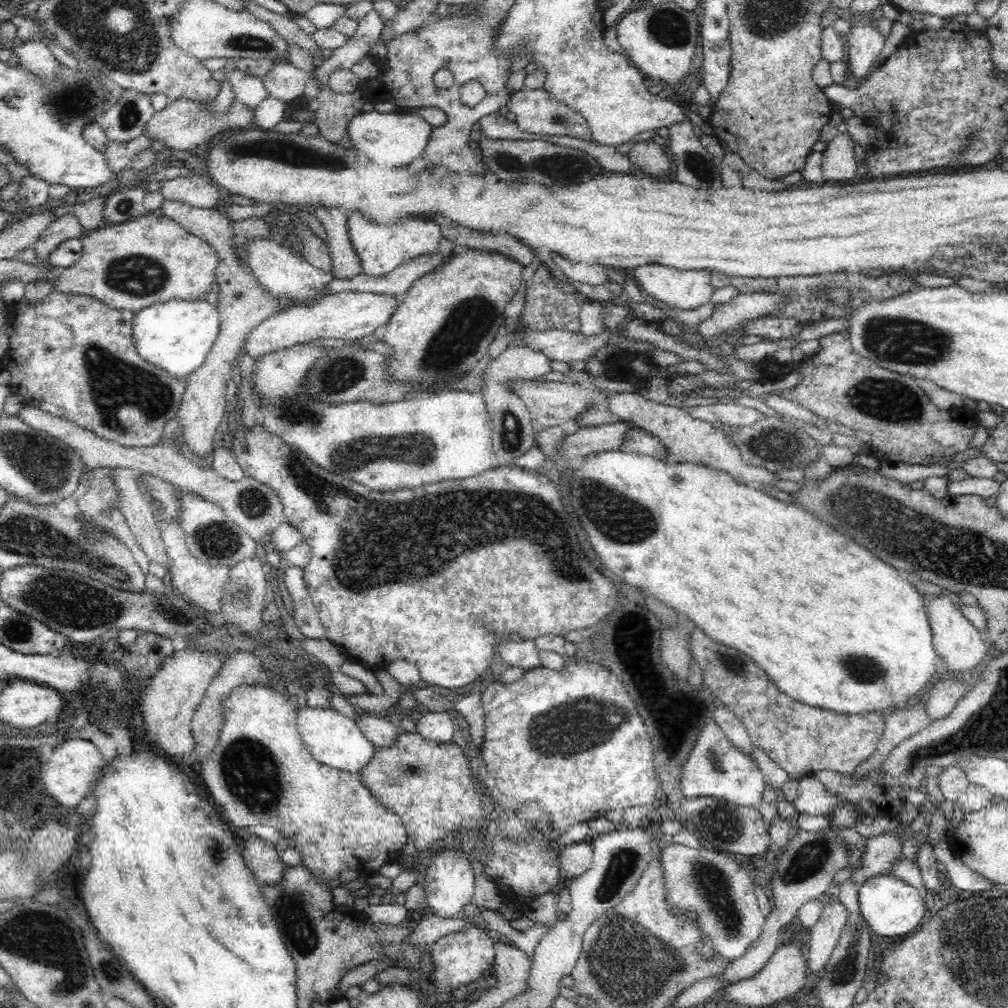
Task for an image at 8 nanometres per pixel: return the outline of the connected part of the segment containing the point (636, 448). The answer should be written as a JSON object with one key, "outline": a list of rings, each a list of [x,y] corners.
{"outline":[[[631,427],[625,434],[624,443],[619,445],[618,452],[623,454],[640,454],[666,463],[669,451],[656,439],[651,432]]]}

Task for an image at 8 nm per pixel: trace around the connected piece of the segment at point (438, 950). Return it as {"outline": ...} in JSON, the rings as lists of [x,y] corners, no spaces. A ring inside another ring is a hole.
{"outline":[[[477,928],[448,934],[430,947],[433,958],[431,980],[435,984],[435,996],[438,996],[436,1006],[444,1005],[461,986],[483,975],[488,964],[495,960],[494,942]]]}

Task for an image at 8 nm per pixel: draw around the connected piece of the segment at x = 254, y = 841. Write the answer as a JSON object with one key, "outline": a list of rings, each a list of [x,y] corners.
{"outline":[[[253,836],[241,851],[246,867],[261,886],[278,886],[284,880],[285,866],[273,843]]]}

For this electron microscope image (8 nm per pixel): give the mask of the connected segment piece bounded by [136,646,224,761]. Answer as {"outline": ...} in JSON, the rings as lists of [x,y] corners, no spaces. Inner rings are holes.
{"outline":[[[190,646],[178,651],[174,650],[151,676],[148,686],[143,690],[140,701],[136,705],[142,710],[149,744],[170,759],[181,761],[182,758],[192,755],[195,747],[192,717],[197,706],[204,700],[208,686],[224,666],[220,649],[212,648],[206,651]]]}

